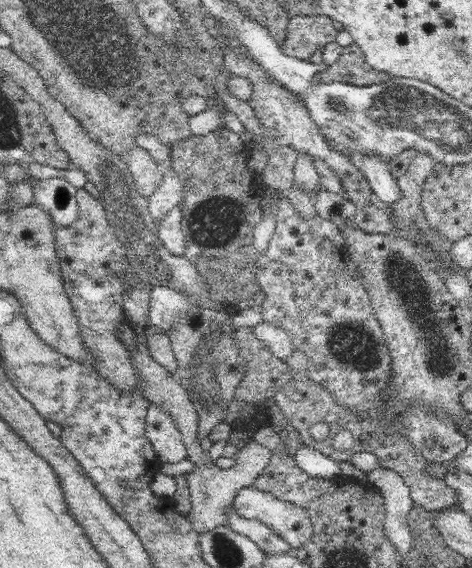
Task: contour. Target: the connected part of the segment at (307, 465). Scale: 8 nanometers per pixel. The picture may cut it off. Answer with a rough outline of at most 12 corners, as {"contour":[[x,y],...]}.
{"contour":[[304,443],[294,455],[311,477],[341,476],[339,462]]}

